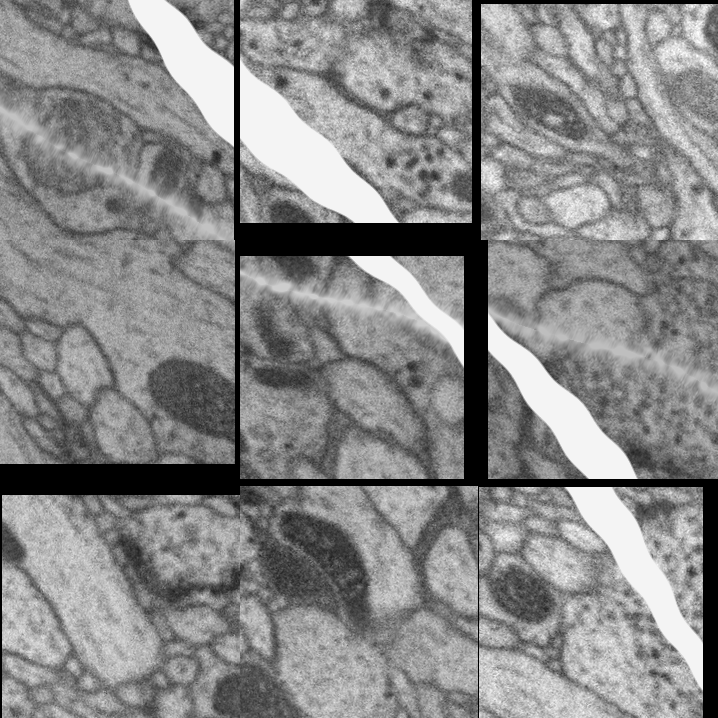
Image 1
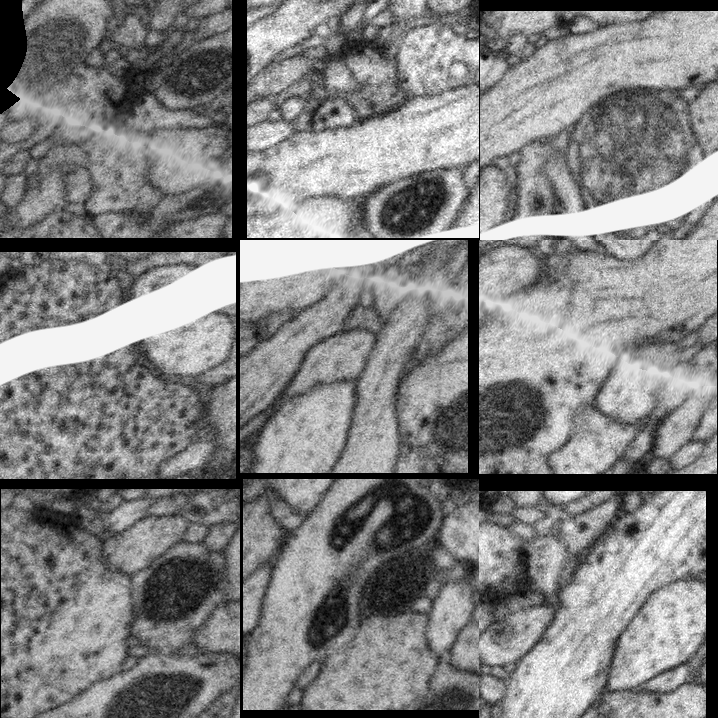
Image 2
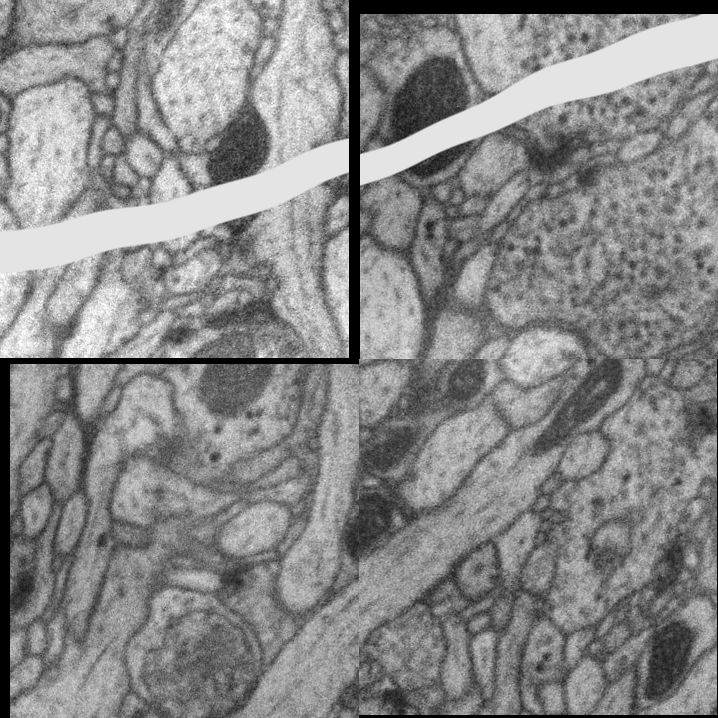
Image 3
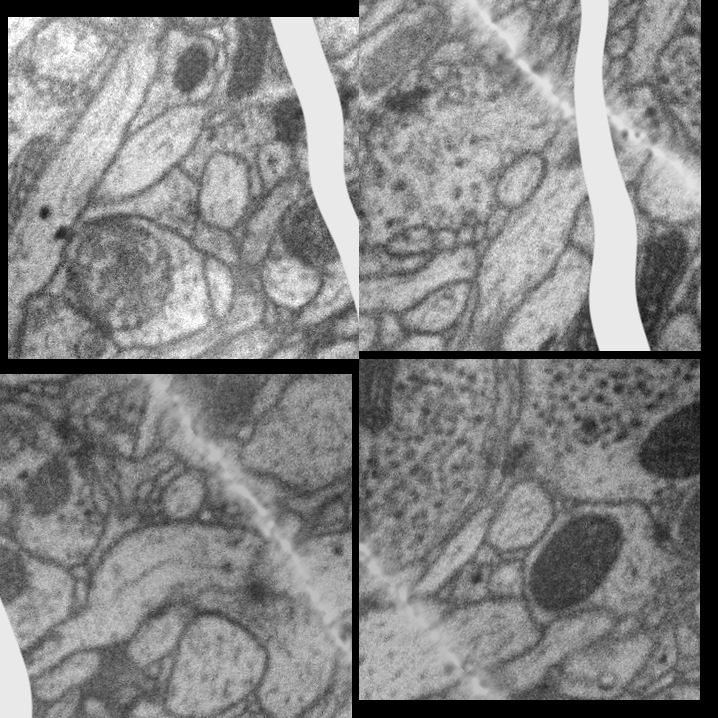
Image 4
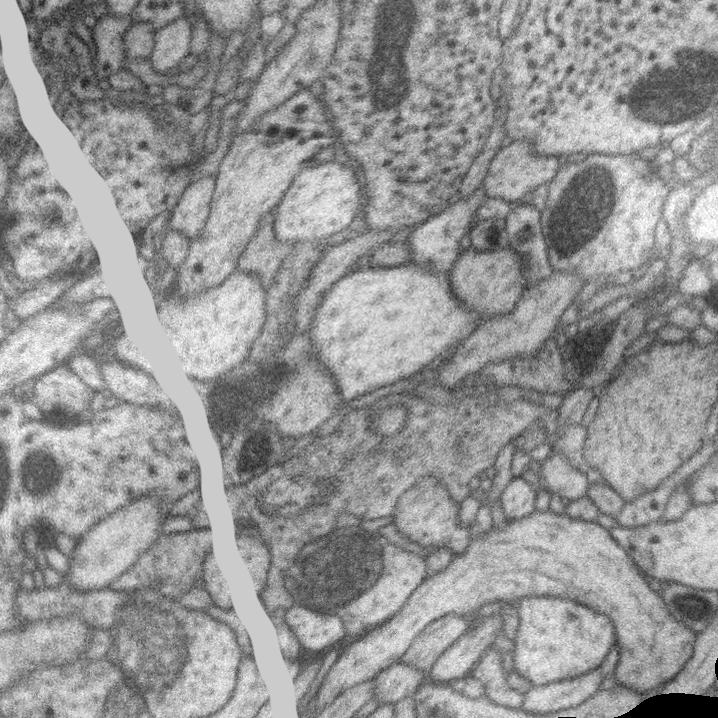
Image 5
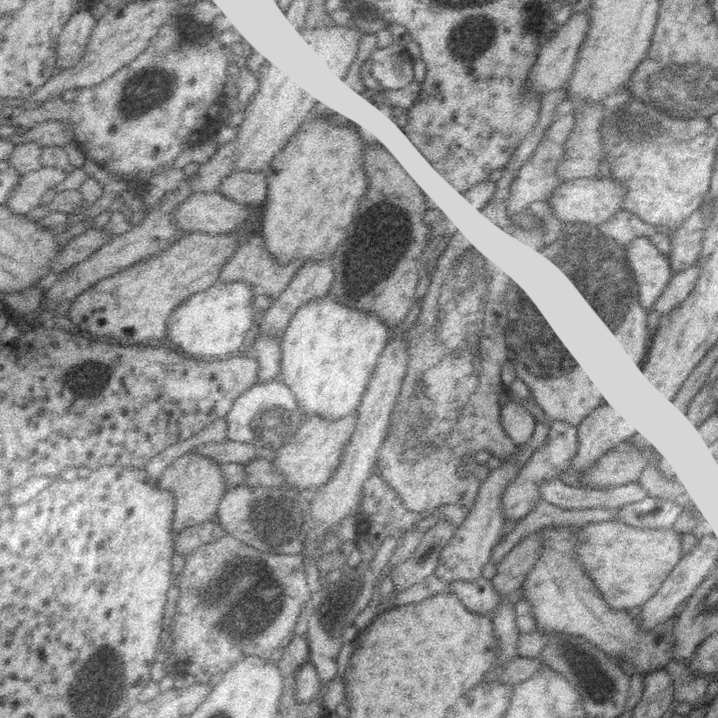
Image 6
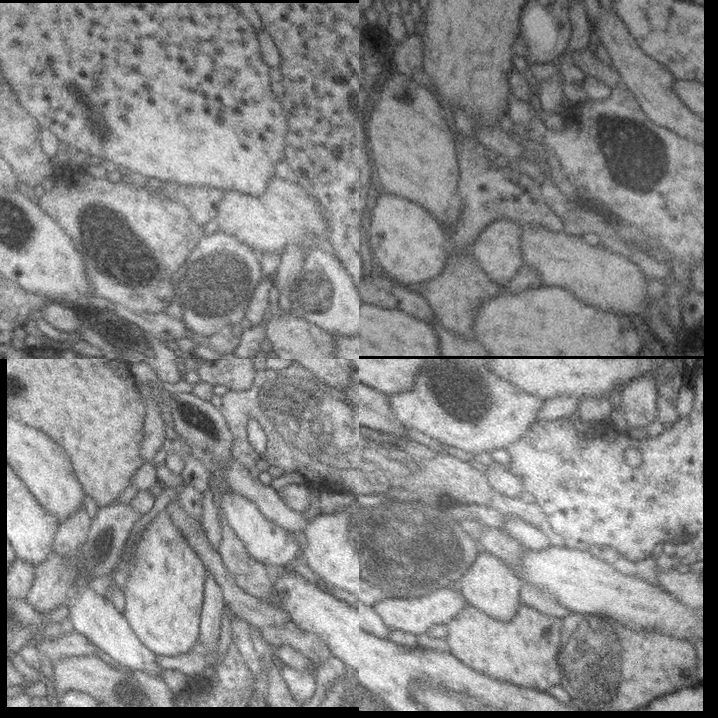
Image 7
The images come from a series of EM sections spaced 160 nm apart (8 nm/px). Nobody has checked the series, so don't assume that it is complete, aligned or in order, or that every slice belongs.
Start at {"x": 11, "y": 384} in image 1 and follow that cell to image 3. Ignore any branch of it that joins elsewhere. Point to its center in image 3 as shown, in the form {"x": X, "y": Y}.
{"x": 36, "y": 507}

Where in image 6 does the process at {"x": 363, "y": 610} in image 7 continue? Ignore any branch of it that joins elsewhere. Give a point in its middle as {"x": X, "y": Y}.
{"x": 682, "y": 283}

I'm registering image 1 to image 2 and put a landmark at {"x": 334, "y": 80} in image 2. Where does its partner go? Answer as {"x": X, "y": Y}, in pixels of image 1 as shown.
{"x": 412, "y": 72}

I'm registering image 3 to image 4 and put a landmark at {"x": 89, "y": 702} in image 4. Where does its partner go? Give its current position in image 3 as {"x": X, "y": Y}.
{"x": 27, "y": 411}

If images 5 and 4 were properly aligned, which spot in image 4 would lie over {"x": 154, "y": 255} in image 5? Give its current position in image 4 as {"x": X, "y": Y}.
{"x": 465, "y": 241}

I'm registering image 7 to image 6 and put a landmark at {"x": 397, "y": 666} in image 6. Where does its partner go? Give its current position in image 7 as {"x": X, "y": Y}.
{"x": 73, "y": 381}

